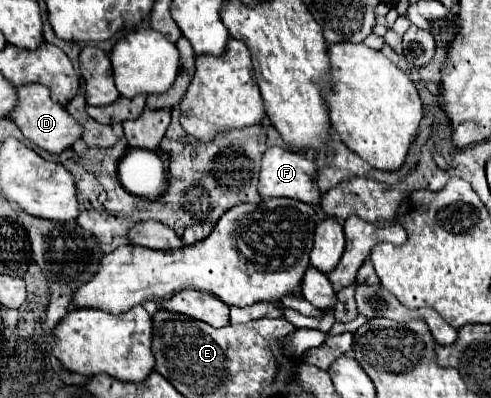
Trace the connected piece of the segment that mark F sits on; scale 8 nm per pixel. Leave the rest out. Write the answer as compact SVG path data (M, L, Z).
M273 146L265 152L263 162L261 162L259 194L263 198L285 196L285 198L293 198L293 200L299 200L299 202L305 202L305 204L317 204L319 198L321 198L321 192L319 192L319 188L315 188L315 176L317 176L315 162L307 160L299 152Z

